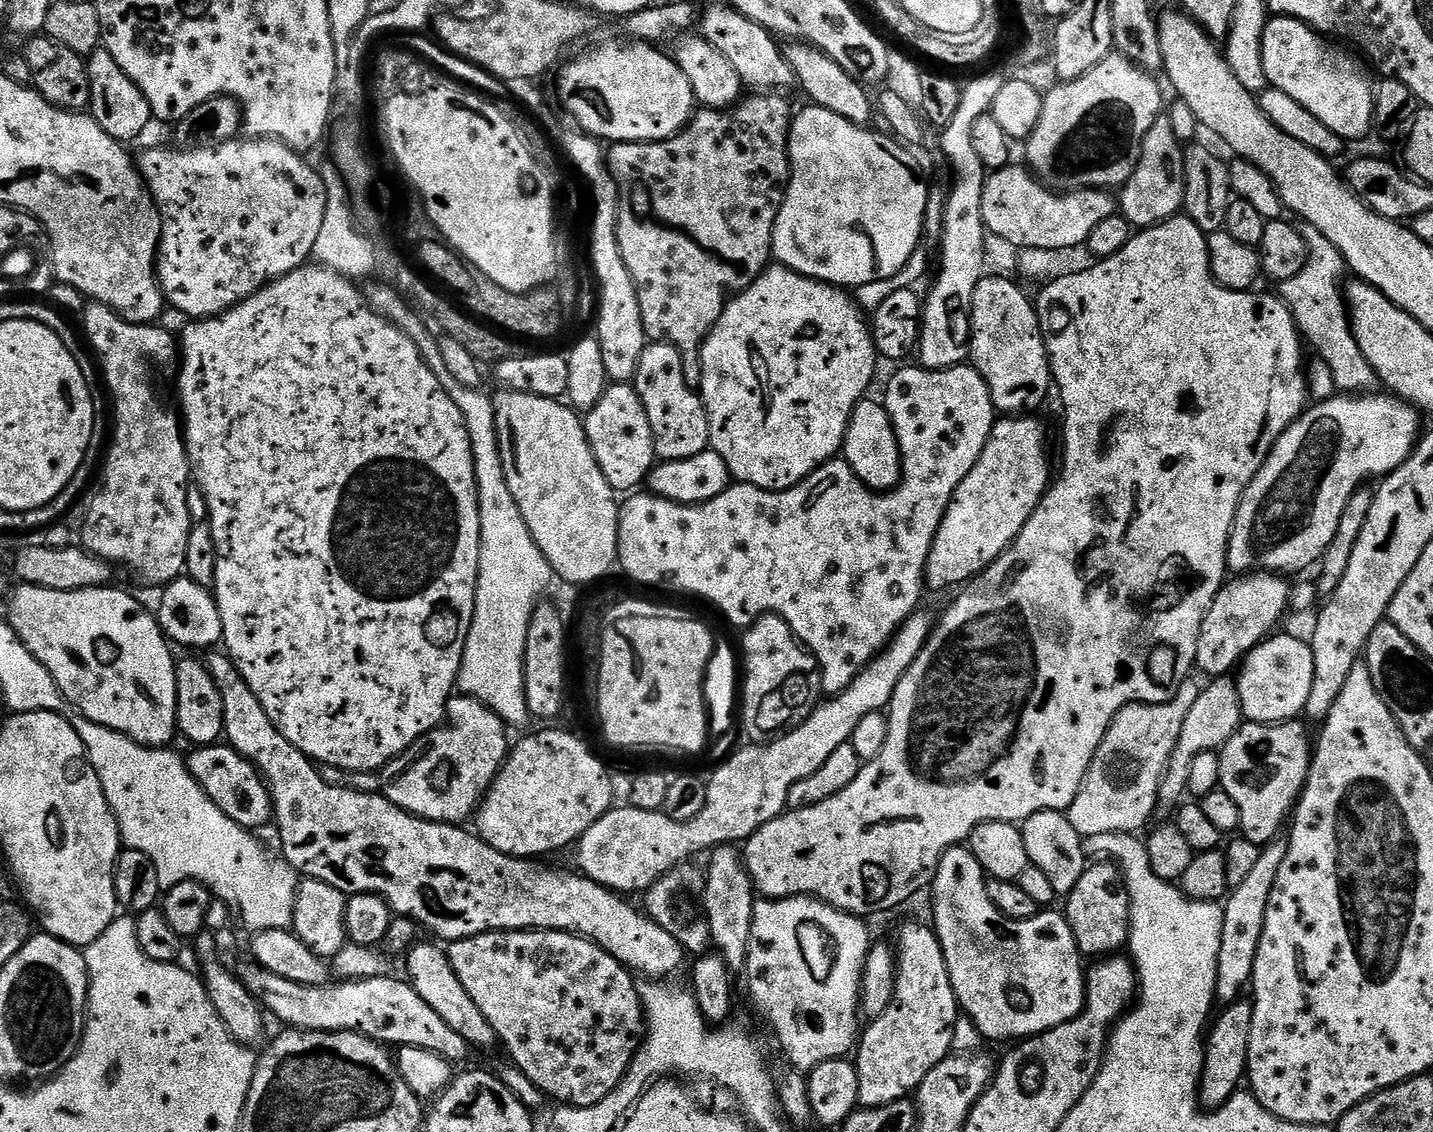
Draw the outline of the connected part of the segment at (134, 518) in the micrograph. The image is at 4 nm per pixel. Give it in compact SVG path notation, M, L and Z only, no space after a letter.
M95 302L89 303L87 307L85 307L82 313L82 319L84 319L84 332L83 335L86 337L88 335L88 340L92 343L92 348L96 351L96 356L100 359L100 365L98 365L99 371L102 373L103 383L106 385L107 391L110 393L110 400L116 403L116 433L112 436L112 449L108 452L108 461L104 464L104 485L100 488L100 493L97 494L96 497L92 500L92 505L88 508L88 517L84 520L84 532L82 528L82 544L87 551L91 552L93 556L99 558L99 560L107 560L109 564L113 566L119 566L121 564L124 568L132 568L132 572L137 576L138 579L141 580L144 584L160 584L159 586L167 586L172 583L173 580L180 579L181 576L185 575L184 567L186 566L186 542L190 542L190 530L192 529L192 525L194 523L194 517L192 517L192 512L188 509L188 484L190 488L190 481L192 480L192 464L188 460L188 451L186 450L186 446L184 445L184 429L182 427L181 417L178 415L177 409L174 407L174 381L178 376L178 340L174 335L171 336L170 333L167 332L166 329L160 328L161 326L153 326L151 324L131 324L128 320L123 320L121 316L117 312L113 312L111 308L107 308L104 304L97 304Z

